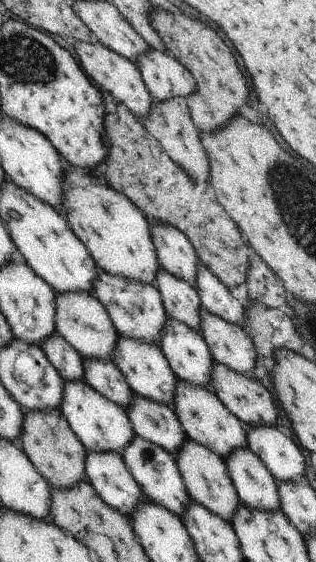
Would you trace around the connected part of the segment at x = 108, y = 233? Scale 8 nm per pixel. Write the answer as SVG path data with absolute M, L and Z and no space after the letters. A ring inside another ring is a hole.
M66 164L63 170L61 187L61 214L65 216L68 228L86 247L96 266L111 275L153 284L160 265L149 235L148 220L135 204L107 184L97 184L94 177L80 173L80 169L70 164Z

